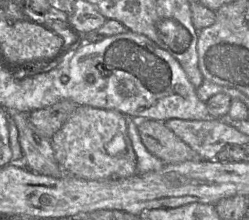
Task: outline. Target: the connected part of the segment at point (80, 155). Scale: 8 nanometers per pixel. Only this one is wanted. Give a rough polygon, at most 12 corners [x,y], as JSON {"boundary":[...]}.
{"boundary":[[79,105],[51,137],[65,173],[137,173],[125,116]]}

